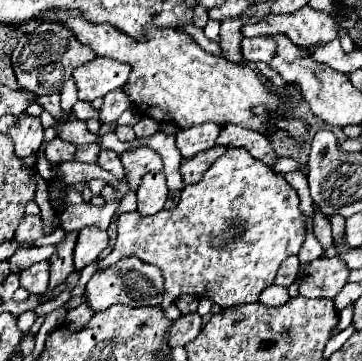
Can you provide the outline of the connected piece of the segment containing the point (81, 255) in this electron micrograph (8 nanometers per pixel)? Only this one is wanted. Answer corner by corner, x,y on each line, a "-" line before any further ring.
86,226
78,234
74,250
74,266
84,268
96,260
96,256
108,246
108,234
96,226

